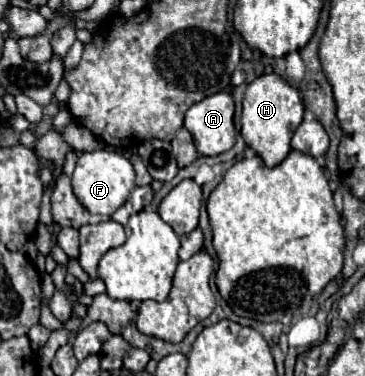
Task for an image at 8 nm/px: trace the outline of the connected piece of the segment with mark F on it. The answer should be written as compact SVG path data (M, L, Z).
M96 149L90 153L80 153L76 169L72 173L72 189L76 199L90 211L100 215L112 215L134 189L134 167L120 153L108 149Z

